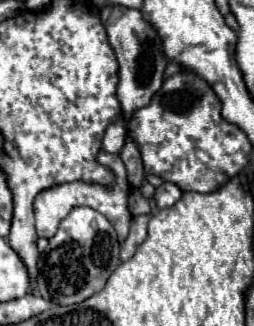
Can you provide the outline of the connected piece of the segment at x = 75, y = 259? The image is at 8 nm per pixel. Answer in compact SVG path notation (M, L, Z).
M76 206L60 222L58 232L48 240L46 250L40 254L36 288L42 298L54 304L84 302L102 286L120 264L120 242L114 226L96 210Z

